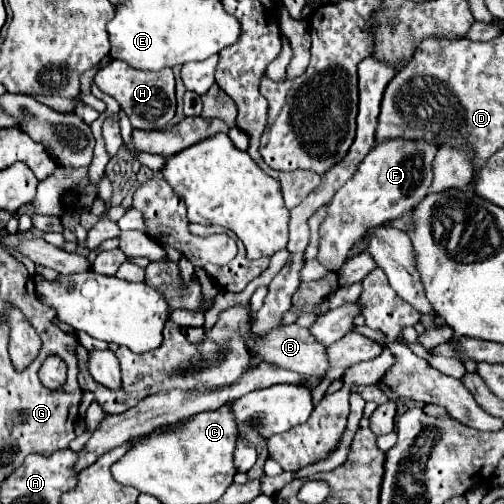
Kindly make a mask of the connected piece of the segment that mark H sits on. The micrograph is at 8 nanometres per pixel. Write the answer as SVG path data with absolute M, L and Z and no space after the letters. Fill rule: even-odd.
M113 60L95 74L97 86L113 96L127 112L133 128L139 130L163 130L175 116L175 76L171 68L163 70L137 70L123 60Z

